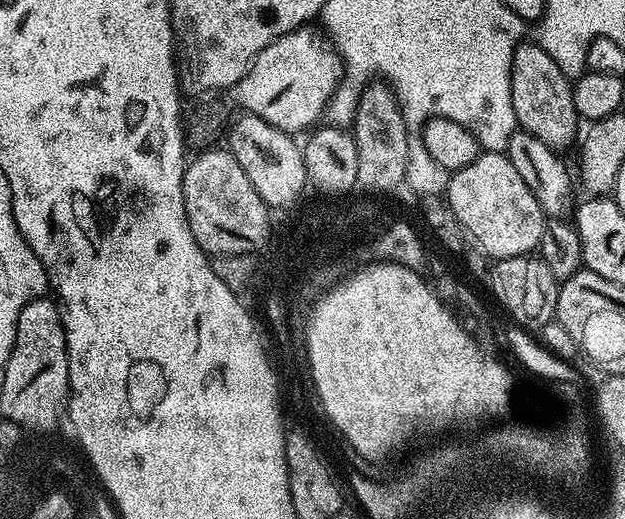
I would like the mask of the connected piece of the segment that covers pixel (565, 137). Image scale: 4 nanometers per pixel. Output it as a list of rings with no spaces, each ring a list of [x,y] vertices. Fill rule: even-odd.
[[[519,43],[512,54],[512,70],[510,71],[510,93],[512,94],[512,110],[517,127],[523,132],[532,134],[544,142],[544,146],[555,150],[563,150],[575,143],[580,132],[580,117],[573,105],[574,85],[571,77],[556,66],[556,58],[546,52],[541,43]]]

